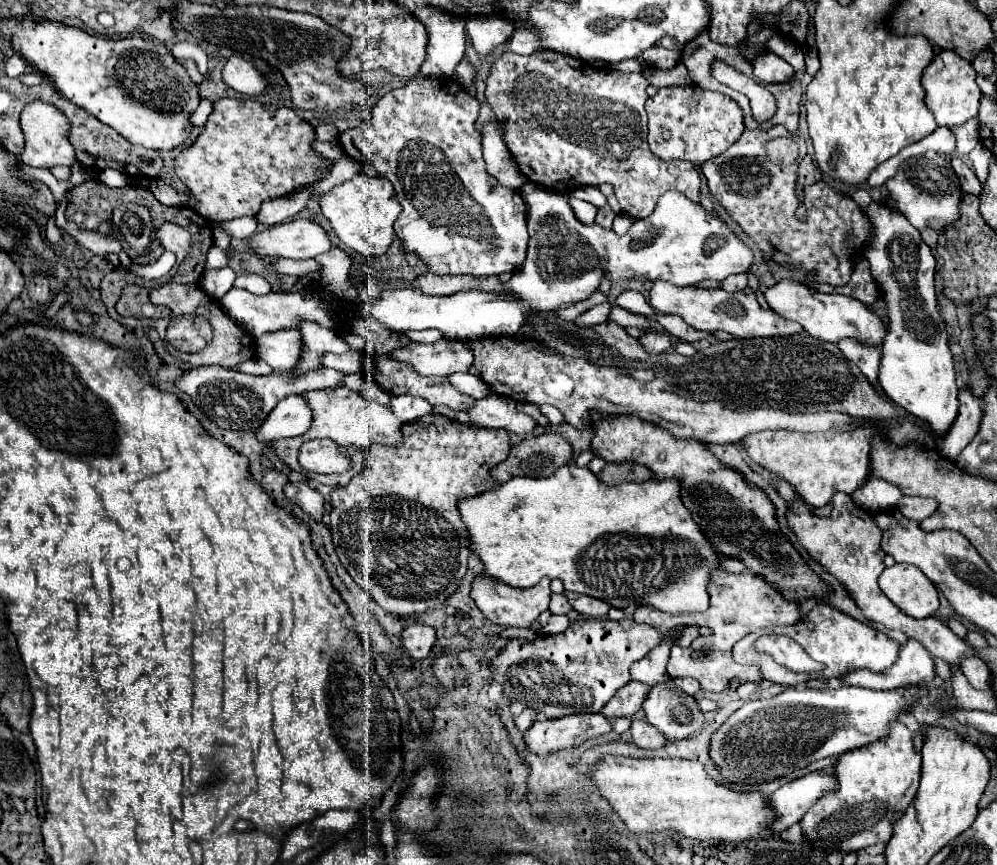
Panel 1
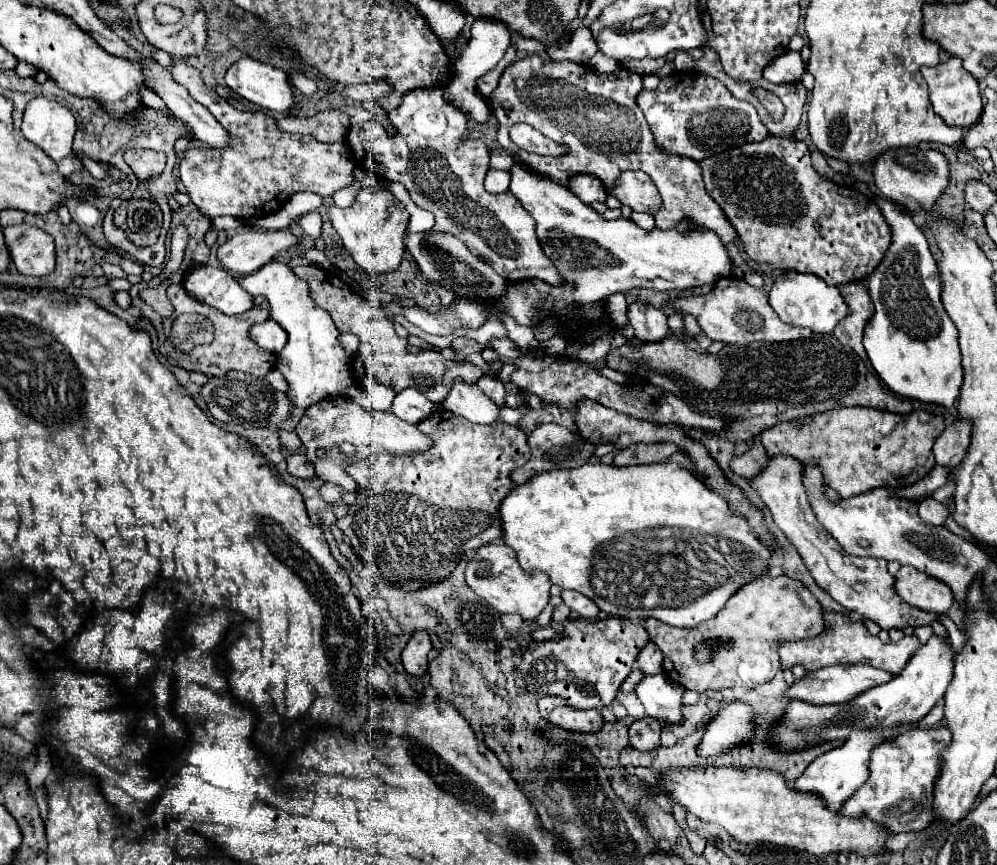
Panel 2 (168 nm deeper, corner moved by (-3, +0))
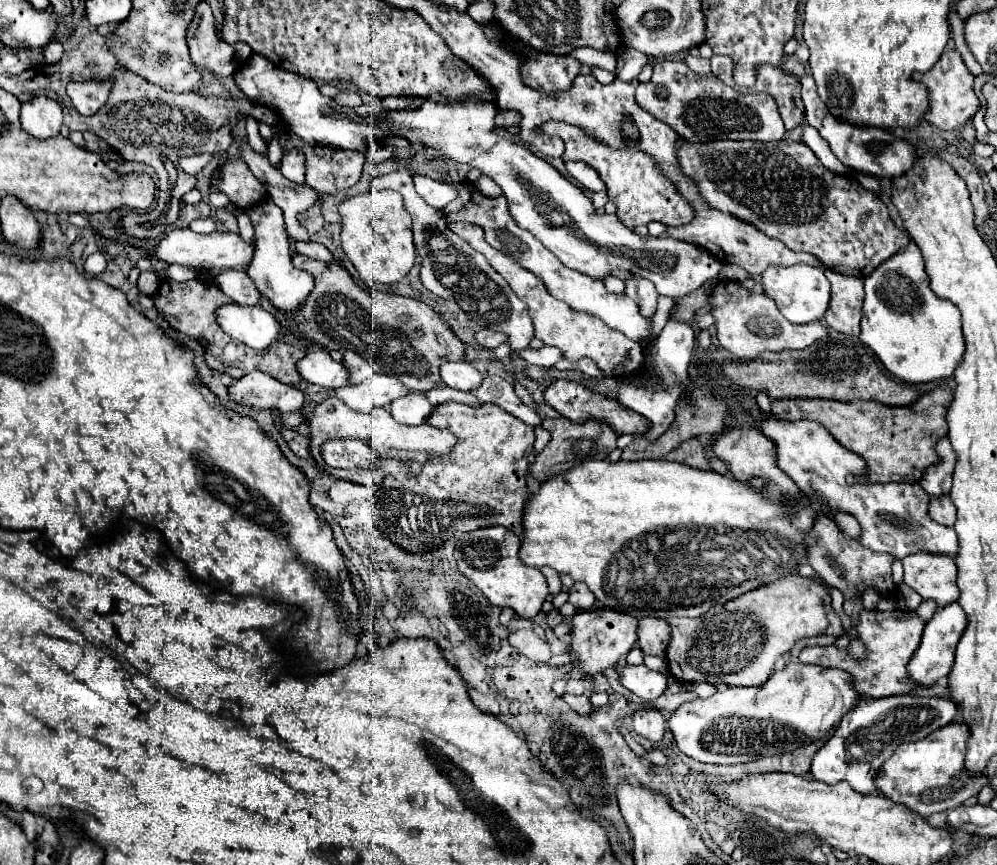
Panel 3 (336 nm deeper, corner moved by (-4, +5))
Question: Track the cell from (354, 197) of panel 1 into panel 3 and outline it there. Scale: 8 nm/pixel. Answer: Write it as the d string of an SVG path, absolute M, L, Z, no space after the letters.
M371 190L353 196L339 206L343 218L341 246L351 264L357 268L361 280L375 288L377 284L389 286L403 280L415 264L417 248L413 244L411 216L403 208L403 198L393 190Z

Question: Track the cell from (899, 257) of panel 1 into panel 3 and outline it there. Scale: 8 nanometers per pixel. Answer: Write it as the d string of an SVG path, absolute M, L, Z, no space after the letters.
M913 242L865 278L859 340L879 356L883 366L895 378L909 384L947 378L955 372L965 350L961 314L955 304L933 294L925 274L923 256Z

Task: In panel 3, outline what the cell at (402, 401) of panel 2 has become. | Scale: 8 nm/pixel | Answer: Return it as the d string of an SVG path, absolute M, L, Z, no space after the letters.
M409 394L389 404L389 412L393 420L399 424L407 424L407 426L423 424L429 418L431 410L433 406L429 404L427 398L423 398L423 394Z

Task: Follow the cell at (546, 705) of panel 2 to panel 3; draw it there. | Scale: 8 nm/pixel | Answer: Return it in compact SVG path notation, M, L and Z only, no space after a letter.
M569 678L569 680L557 680L553 684L553 690L563 696L563 694L585 694L595 690L595 682L589 678Z

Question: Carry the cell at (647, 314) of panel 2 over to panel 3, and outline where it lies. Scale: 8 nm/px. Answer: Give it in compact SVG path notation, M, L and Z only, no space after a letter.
M629 276L625 280L625 294L639 304L641 314L645 318L651 318L655 314L655 310L657 310L657 296L659 294L657 294L657 290L655 290L655 286L651 282L647 282L643 278Z

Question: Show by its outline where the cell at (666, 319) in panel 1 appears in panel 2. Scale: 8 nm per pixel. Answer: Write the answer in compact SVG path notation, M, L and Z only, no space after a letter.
M684 315L682 319L684 319L684 335L686 335L686 337L690 337L690 339L694 339L694 337L698 337L702 329L698 327L698 323L696 323L696 319L694 319L692 315Z

